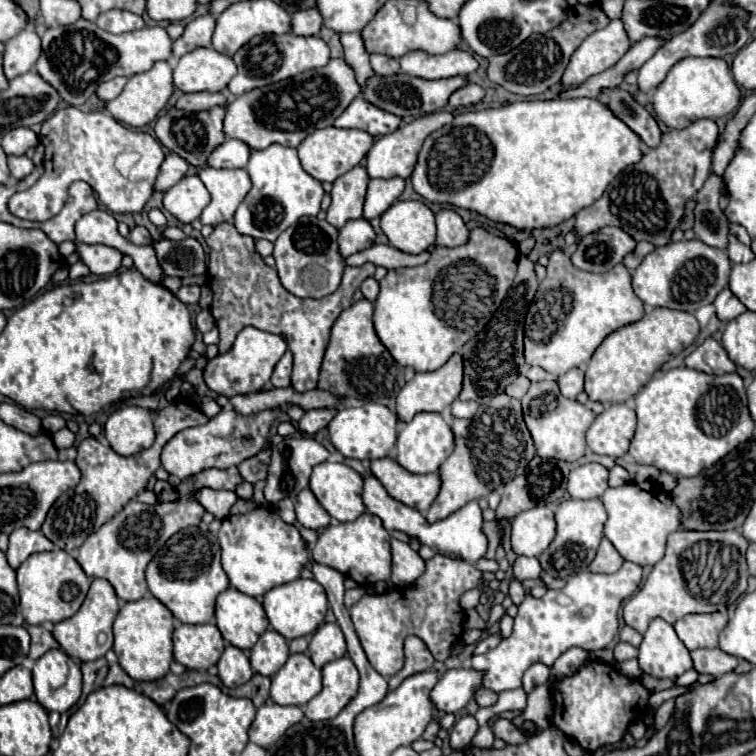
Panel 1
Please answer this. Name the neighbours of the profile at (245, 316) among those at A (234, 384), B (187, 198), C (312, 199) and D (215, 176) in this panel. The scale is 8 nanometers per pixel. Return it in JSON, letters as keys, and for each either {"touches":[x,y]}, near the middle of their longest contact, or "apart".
{"A":{"touches":[248,326]},"B":"apart","C":{"touches":[241,233]},"D":{"touches":[222,222]}}

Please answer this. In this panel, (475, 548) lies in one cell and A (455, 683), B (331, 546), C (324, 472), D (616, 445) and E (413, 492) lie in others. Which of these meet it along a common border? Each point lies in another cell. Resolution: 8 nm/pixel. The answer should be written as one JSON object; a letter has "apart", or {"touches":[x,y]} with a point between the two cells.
{"A":"apart","B":{"touches":[379,520]},"C":{"touches":[361,495]},"D":"apart","E":{"touches":[394,498]}}

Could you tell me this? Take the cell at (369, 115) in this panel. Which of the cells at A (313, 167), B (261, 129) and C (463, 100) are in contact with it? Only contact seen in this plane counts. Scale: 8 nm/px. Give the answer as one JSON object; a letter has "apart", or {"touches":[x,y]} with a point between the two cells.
{"A":{"touches":[355,128]},"B":{"touches":[345,109]},"C":"apart"}

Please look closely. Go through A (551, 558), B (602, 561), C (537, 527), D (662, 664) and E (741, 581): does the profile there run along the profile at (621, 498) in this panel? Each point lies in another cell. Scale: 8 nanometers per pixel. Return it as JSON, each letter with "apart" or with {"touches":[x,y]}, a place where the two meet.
{"A":{"touches":[606,515]},"B":{"touches":[614,547]},"C":"apart","D":"apart","E":{"touches":[664,547]}}

